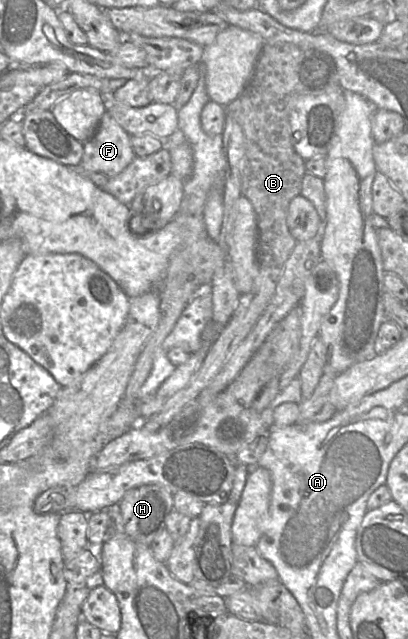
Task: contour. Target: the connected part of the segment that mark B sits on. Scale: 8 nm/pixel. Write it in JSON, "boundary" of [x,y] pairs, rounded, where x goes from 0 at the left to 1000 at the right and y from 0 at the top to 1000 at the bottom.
{"boundary":[[[716,67],[650,69],[632,88],[623,113],[610,130],[574,158],[549,167],[551,178],[571,183],[588,196],[600,216],[600,241],[593,250],[591,305],[618,319],[630,340],[632,354],[632,427],[615,457],[588,460],[578,484],[556,507],[525,531],[500,565],[468,598],[444,612],[422,620],[392,645],[343,660],[365,674],[385,674],[407,667],[424,653],[522,596],[547,570],[556,567],[581,541],[620,515],[652,480],[662,474],[696,413],[713,393],[730,380],[713,368],[703,354],[703,335],[711,315],[735,305],[740,280],[752,271],[748,250],[723,236],[713,221],[708,192],[711,155],[733,147],[789,147],[799,139],[833,135],[819,92],[801,83],[762,75],[743,75]]]}

